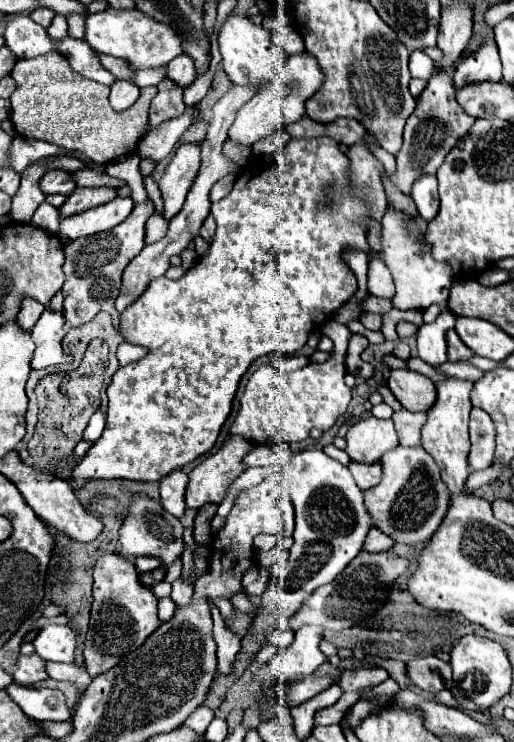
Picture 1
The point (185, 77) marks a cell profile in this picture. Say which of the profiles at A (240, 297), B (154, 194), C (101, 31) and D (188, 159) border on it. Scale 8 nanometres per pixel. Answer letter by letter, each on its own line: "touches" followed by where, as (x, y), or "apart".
A: apart
B: apart
C: touches (173, 58)
D: apart

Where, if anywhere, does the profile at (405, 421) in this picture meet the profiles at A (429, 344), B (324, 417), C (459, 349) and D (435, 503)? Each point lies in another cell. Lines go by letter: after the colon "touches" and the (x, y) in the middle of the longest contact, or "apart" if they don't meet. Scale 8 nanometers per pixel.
A: apart
B: apart
C: apart
D: touches (410, 446)

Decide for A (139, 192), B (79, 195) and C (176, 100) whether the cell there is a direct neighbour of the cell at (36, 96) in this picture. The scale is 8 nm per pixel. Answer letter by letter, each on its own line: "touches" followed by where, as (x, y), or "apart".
A: touches (119, 157)
B: apart
C: touches (149, 106)

